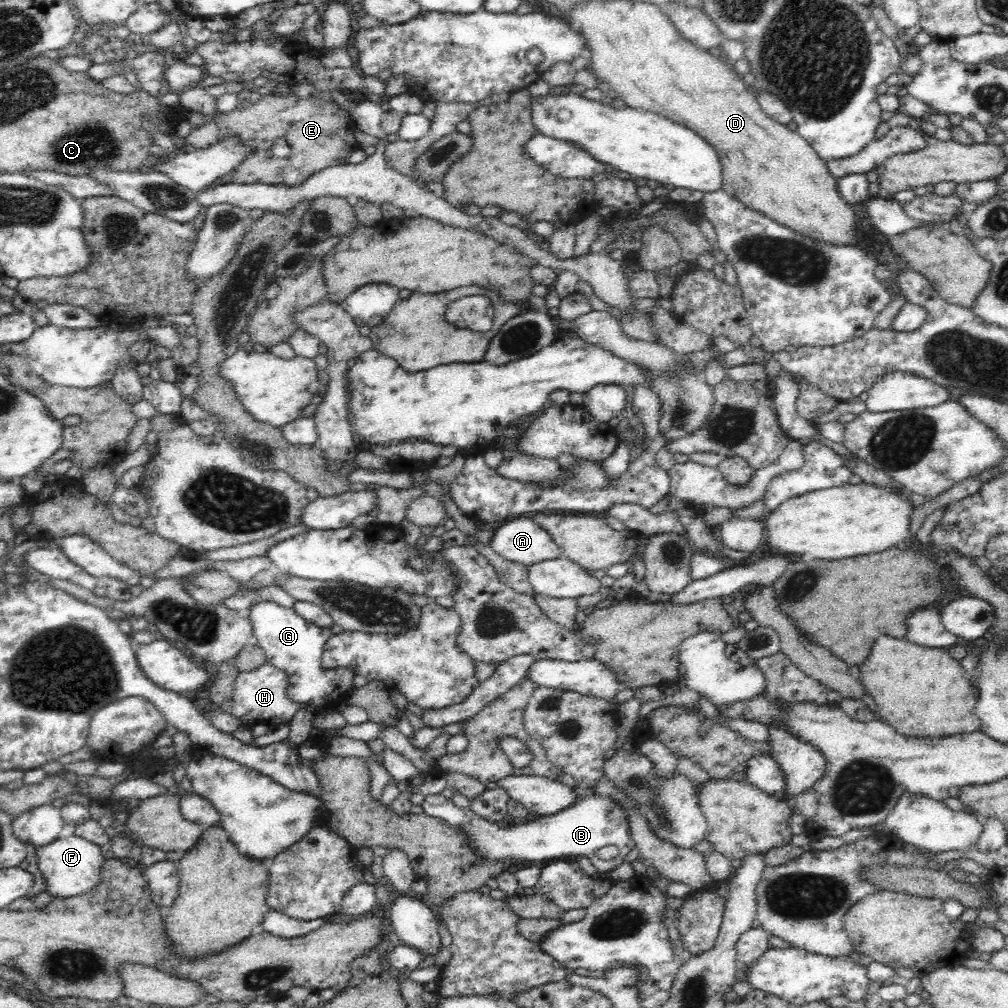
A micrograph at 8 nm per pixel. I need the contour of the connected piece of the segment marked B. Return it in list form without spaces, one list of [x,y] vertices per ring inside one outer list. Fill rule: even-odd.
[[[430,795],[421,804],[428,816],[440,819],[452,827],[458,827],[470,839],[470,847],[476,855],[490,860],[544,860],[544,858],[564,858],[564,856],[586,856],[597,870],[597,879],[607,878],[607,874],[624,862],[624,857],[635,847],[628,827],[628,811],[618,801],[608,796],[588,796],[570,808],[542,817],[531,817],[517,824],[490,822],[478,816],[470,807],[460,808],[452,800],[442,795]],[[604,846],[616,846],[618,856],[603,860],[596,852]]]

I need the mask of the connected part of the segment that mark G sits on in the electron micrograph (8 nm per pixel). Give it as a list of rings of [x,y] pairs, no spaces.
[[[258,601],[247,616],[252,623],[254,644],[265,651],[266,661],[270,665],[287,674],[288,700],[307,704],[317,714],[348,701],[348,692],[355,688],[352,683],[355,672],[351,668],[326,670],[322,667],[321,659],[328,638],[333,635],[330,628],[320,628],[320,625],[312,624],[298,615],[293,608],[287,609],[272,601]]]

